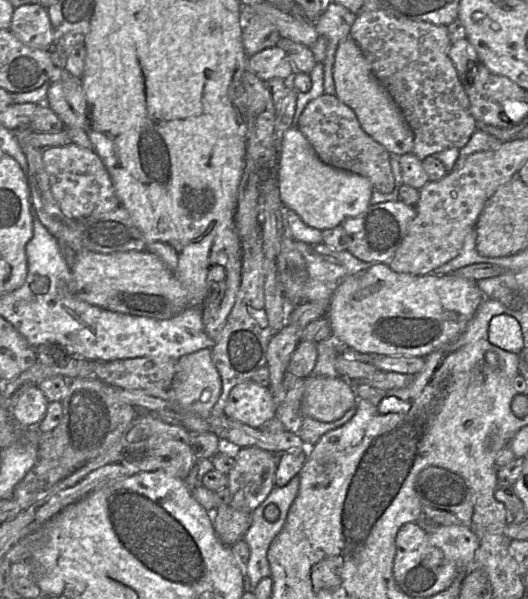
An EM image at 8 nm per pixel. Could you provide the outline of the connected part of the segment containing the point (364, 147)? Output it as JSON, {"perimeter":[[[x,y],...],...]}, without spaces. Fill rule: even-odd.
{"perimeter":[[[324,93],[311,100],[299,118],[298,129],[325,164],[368,178],[375,191],[385,194],[393,191],[390,152],[362,129],[354,111],[336,95]]]}

